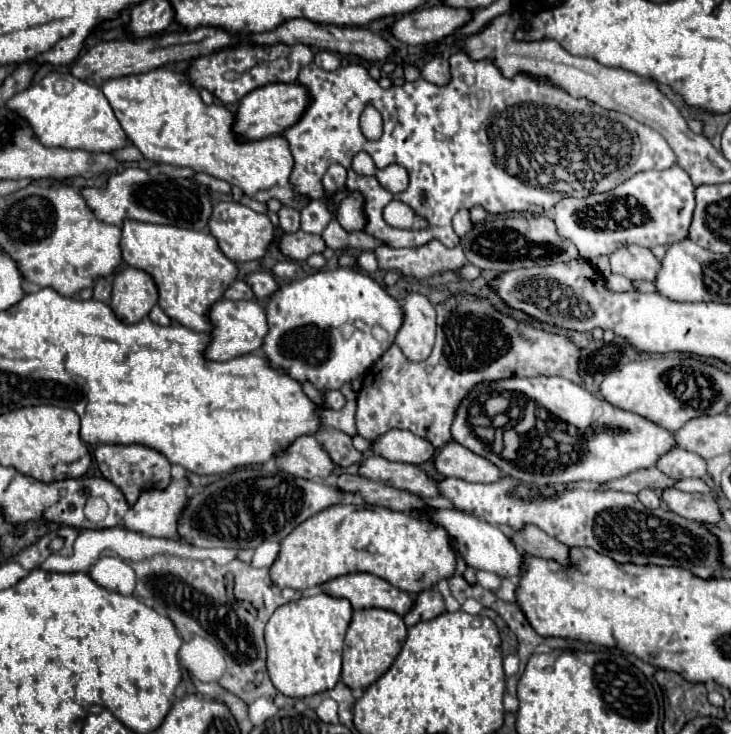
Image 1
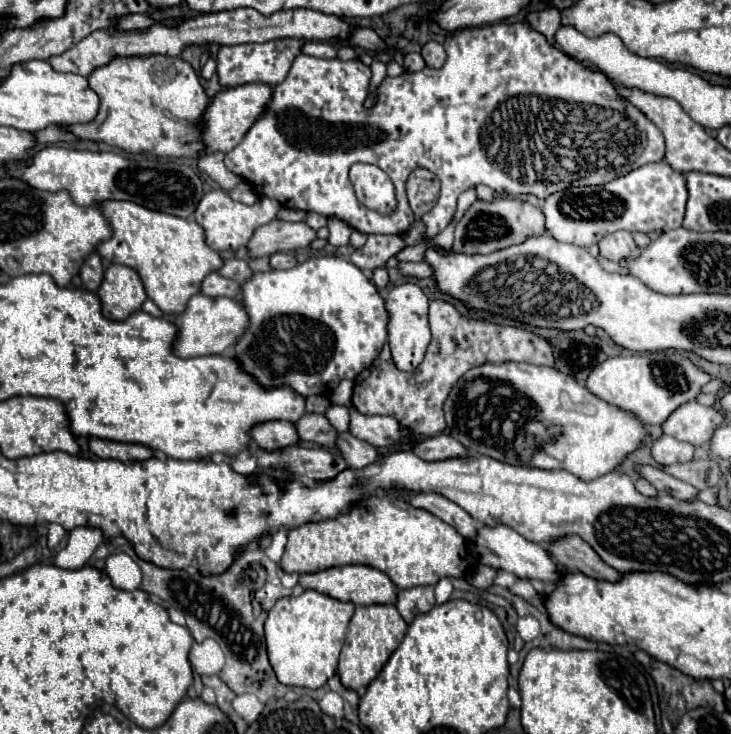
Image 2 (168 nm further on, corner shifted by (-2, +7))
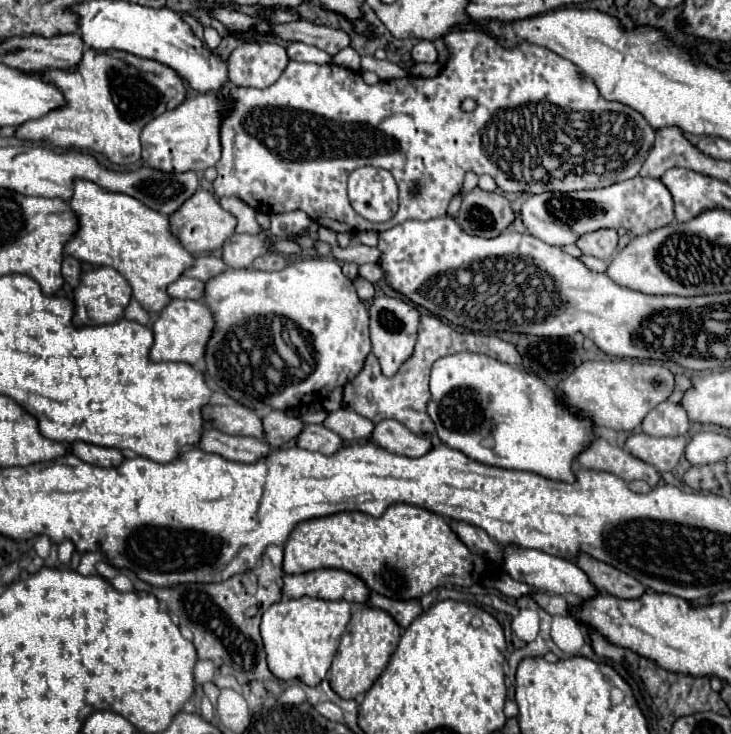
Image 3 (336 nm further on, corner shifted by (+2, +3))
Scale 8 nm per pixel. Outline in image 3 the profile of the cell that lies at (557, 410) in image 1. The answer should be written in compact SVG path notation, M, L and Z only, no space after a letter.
M460 352L436 360L430 372L430 394L428 416L436 426L438 438L446 446L460 450L468 458L486 466L526 470L550 480L570 482L574 480L574 456L578 456L578 452L582 452L582 448L586 448L586 444L594 438L590 420L570 416L570 412L554 400L554 390L548 388L536 374L502 364L484 354Z

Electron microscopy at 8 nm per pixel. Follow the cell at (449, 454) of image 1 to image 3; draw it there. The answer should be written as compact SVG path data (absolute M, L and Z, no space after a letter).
M382 420L374 426L370 438L370 444L376 444L388 452L394 454L404 454L404 456L422 456L426 454L432 444L428 438L420 438L412 434L406 426L402 426L398 420Z

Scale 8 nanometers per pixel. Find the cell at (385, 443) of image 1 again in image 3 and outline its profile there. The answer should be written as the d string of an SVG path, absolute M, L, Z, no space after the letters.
M340 408L336 412L330 412L324 420L326 428L332 428L344 442L362 442L368 440L370 432L374 430L374 424L366 420L364 416L358 416L356 412L350 412L346 408Z

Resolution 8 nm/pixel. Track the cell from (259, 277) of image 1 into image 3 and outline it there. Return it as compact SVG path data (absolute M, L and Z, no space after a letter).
M196 256L194 264L184 272L184 276L198 278L198 280L206 282L210 276L216 276L224 268L226 268L226 264L222 264L222 260L216 256Z

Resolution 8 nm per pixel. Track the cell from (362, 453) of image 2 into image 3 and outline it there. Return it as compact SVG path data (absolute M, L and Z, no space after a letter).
M304 424L302 432L296 436L296 446L322 454L334 454L342 446L342 440L338 434L320 424Z

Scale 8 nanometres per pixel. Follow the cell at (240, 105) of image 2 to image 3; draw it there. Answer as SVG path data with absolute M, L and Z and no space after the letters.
M198 94L156 116L140 134L142 160L160 172L204 172L206 168L214 166L220 160L218 120L222 120L228 106L228 100L220 94Z

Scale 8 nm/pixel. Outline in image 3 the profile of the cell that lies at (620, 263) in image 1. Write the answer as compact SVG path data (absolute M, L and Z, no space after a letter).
M600 228L588 234L582 234L576 240L576 246L582 250L582 254L590 254L600 260L610 260L610 256L616 252L618 234L612 228Z

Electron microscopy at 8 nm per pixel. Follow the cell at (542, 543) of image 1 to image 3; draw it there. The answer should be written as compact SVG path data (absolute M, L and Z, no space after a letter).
M580 554L576 564L590 576L592 584L600 592L612 594L616 598L626 598L626 600L636 600L646 592L646 588L636 578L632 578L626 572L620 572L614 566L600 562L588 554Z

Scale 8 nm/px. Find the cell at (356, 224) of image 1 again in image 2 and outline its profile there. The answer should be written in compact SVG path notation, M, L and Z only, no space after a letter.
M330 218L330 220L328 220L328 228L330 228L330 238L328 238L328 242L330 242L332 246L346 246L346 244L350 242L352 228L350 228L344 220Z

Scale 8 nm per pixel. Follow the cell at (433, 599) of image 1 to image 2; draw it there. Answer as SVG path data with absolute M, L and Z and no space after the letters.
M416 586L410 590L398 590L396 608L408 624L416 618L416 614L424 614L430 608L434 608L434 604L436 604L436 598L434 598L432 586Z

